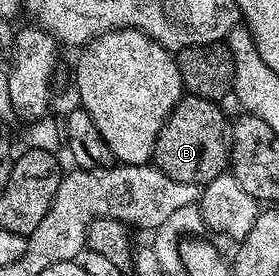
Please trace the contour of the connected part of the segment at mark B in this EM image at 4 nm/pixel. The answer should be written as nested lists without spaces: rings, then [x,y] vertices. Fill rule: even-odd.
[[[183,96],[177,107],[168,115],[164,127],[160,127],[153,164],[164,175],[188,183],[205,187],[210,181],[227,172],[230,164],[230,125],[228,117],[222,114],[223,106],[216,101]]]

